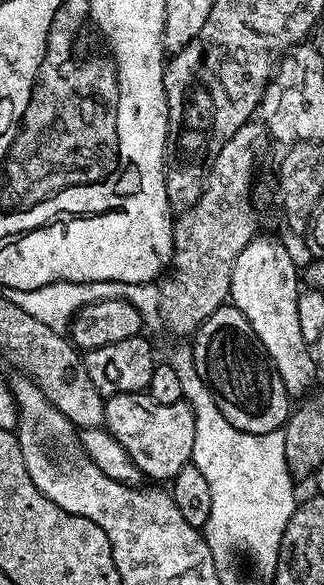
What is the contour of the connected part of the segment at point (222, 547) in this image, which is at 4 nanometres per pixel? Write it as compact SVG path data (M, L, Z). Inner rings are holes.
M193 346L180 348L178 355L169 356L168 362L180 376L182 398L190 404L196 417L192 461L196 469L204 473L208 490L212 493L212 509L208 513L204 534L214 562L225 565L237 551L247 551L252 562L266 569L273 568L280 553L284 529L288 529L295 508L296 483L284 457L284 431L279 429L253 435L232 426L228 417L220 413L216 397L196 369Z

